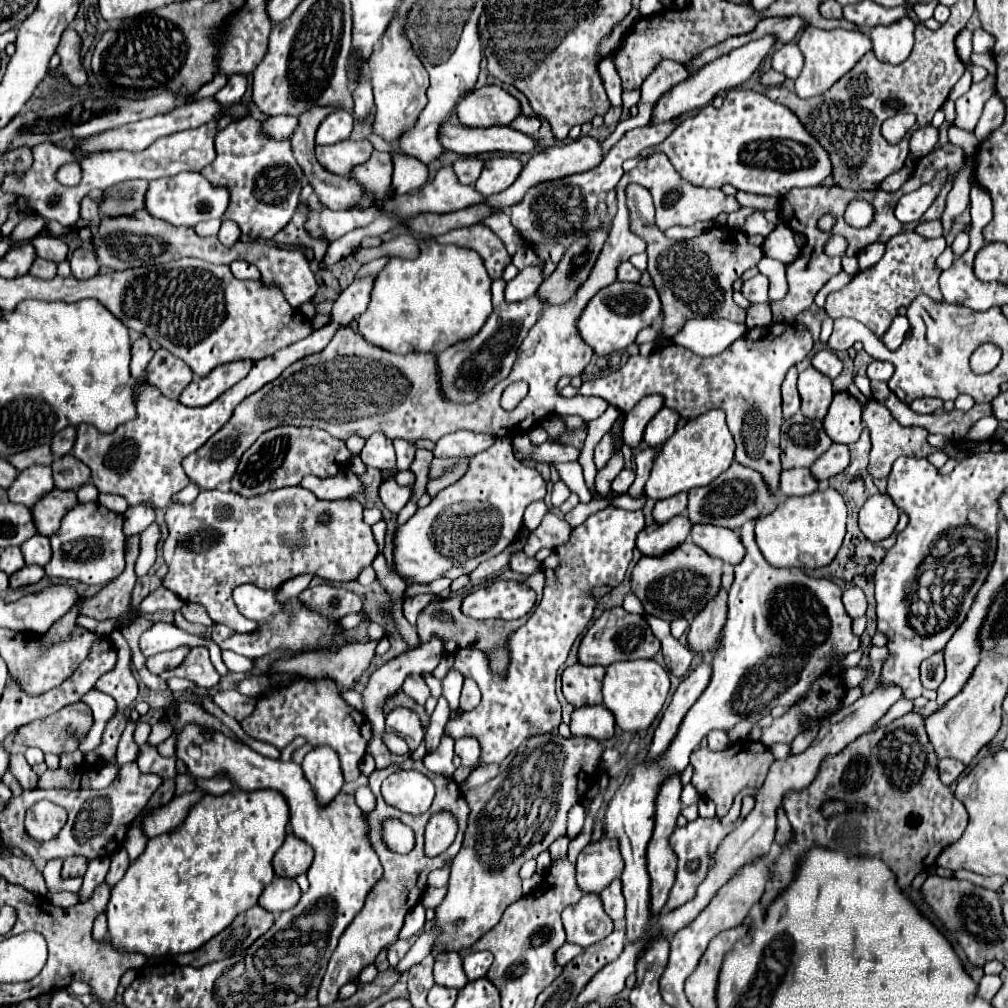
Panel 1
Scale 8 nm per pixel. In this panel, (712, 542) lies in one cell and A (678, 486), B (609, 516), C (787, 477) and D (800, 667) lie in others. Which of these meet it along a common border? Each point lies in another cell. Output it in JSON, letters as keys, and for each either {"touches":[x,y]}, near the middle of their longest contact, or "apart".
{"A":"apart","B":"apart","C":"apart","D":{"touches":[743,548]}}

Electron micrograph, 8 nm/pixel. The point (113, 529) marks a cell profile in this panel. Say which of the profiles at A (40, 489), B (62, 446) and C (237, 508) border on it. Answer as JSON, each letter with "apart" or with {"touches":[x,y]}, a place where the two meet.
{"A":"apart","B":"apart","C":"apart"}

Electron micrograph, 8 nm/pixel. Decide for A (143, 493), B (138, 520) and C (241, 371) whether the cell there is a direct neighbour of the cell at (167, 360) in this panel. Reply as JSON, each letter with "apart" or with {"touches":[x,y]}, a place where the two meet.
{"A":{"touches":[153,385]},"B":"apart","C":{"touches":[185,388]}}

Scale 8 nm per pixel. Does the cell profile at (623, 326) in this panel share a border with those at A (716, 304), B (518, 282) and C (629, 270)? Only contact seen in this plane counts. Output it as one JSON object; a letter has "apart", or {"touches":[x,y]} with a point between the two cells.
{"A":{"touches":[659,300]},"B":"apart","C":{"touches":[627,281]}}

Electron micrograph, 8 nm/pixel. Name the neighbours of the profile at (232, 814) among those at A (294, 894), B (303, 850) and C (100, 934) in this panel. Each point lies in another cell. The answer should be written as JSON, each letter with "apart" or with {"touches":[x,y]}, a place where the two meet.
{"A":{"touches":[263,889]},"B":{"touches":[273,856]},"C":{"touches":[106,926]}}

